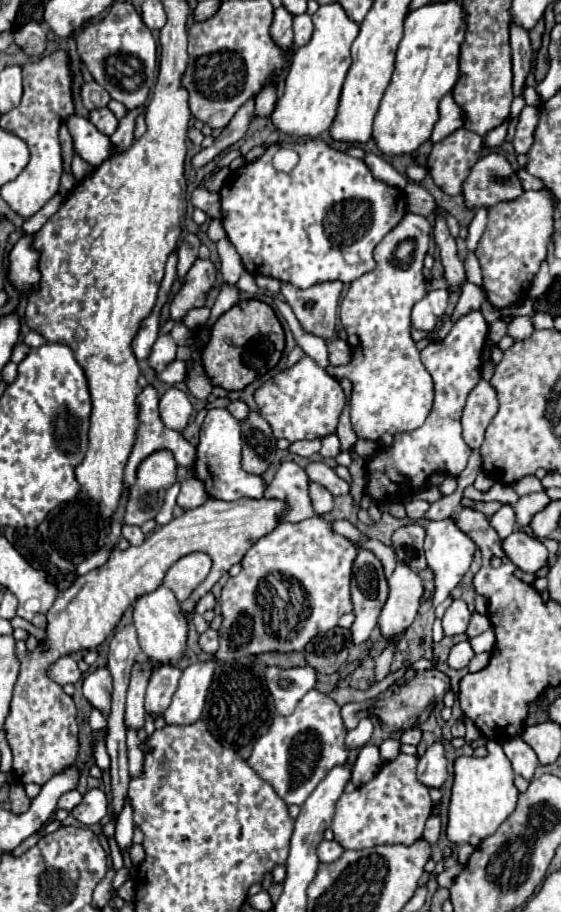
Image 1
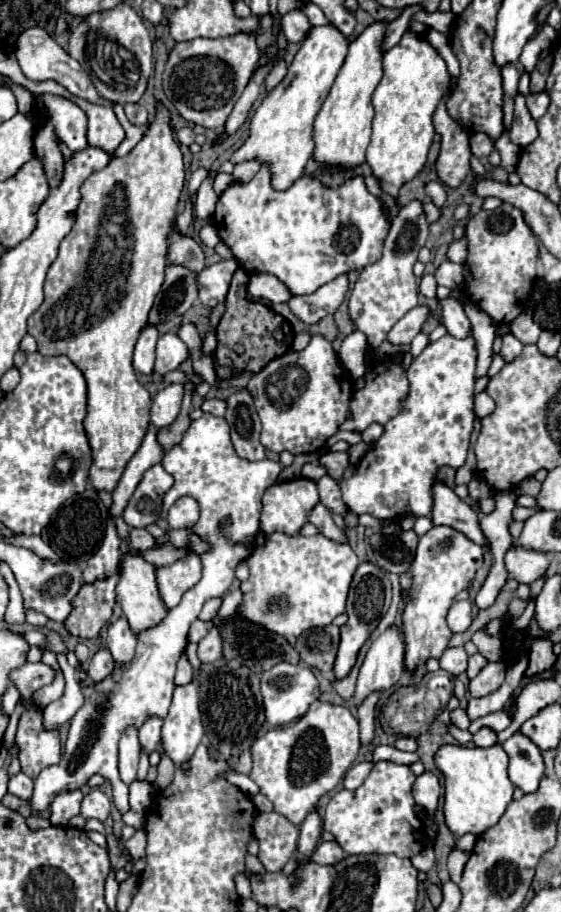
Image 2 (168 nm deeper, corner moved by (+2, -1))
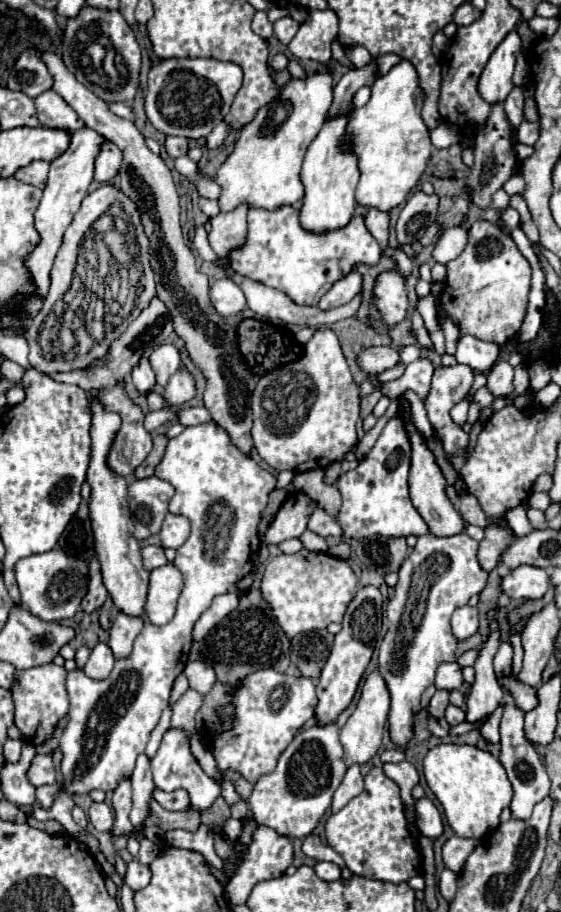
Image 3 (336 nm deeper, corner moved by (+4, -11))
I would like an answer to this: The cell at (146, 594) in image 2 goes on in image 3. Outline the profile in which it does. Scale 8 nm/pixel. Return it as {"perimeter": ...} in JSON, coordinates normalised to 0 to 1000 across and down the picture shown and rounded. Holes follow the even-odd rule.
{"perimeter":[[[157,434],[157,441],[160,441],[160,452],[164,452],[164,467],[160,467],[160,511],[153,518],[153,529],[164,535],[160,572],[164,572],[164,588],[168,588],[168,605],[171,605],[178,621],[182,621],[189,647],[196,649],[203,662],[217,671],[232,671],[239,675],[250,675],[250,673],[257,673],[267,629],[253,621],[250,596],[235,588],[239,575],[235,575],[228,548],[225,548],[228,524],[210,522],[189,507],[196,489],[203,485],[207,474],[214,471],[217,461],[214,461],[210,452],[189,450],[175,436]]]}

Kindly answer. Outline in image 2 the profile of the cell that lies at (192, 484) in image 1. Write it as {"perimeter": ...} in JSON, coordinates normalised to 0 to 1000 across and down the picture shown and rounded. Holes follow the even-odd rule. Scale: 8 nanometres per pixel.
{"perimeter":[[[324,544],[310,550],[310,555],[299,559],[299,575],[303,579],[335,579],[353,572],[357,566],[357,555],[342,544]]]}

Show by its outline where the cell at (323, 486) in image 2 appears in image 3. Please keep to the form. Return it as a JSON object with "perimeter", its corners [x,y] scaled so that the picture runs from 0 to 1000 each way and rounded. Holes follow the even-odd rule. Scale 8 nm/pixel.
{"perimeter":[[[563,557],[560,564],[553,566],[553,572],[549,572],[549,581],[581,590],[581,588],[599,588],[599,590],[610,590],[610,579],[602,575],[599,568],[592,568],[585,561]]]}

